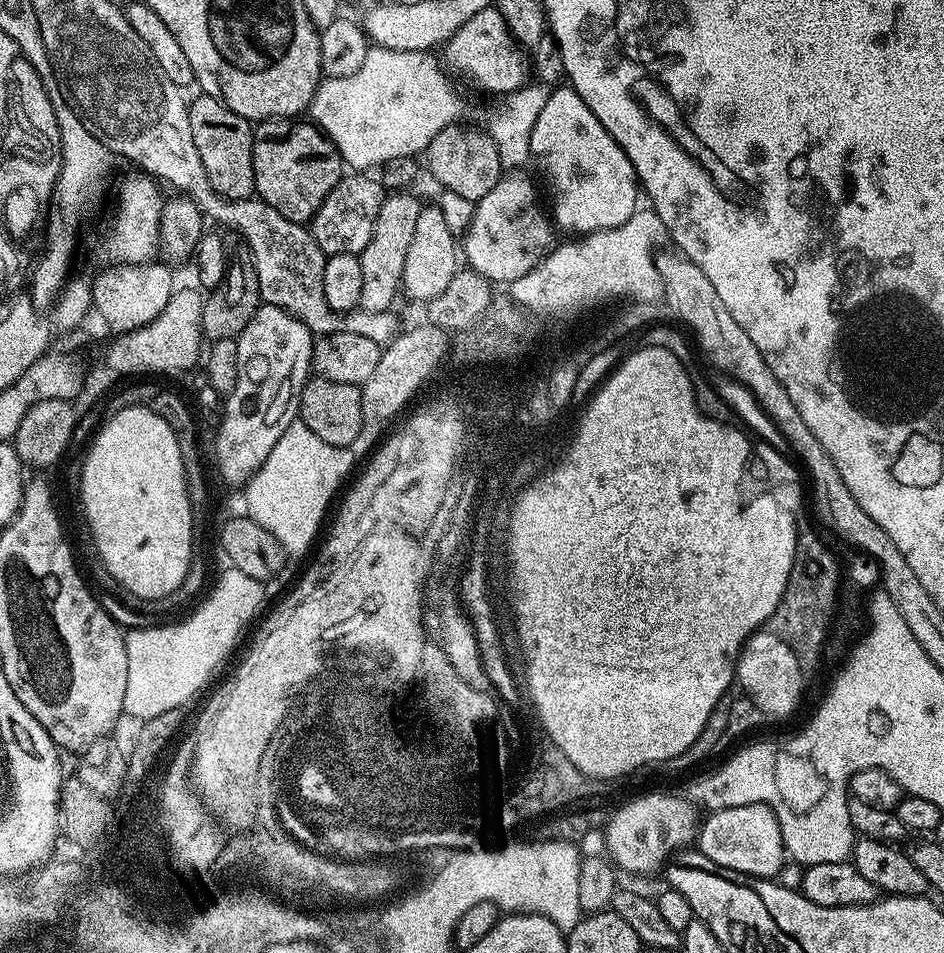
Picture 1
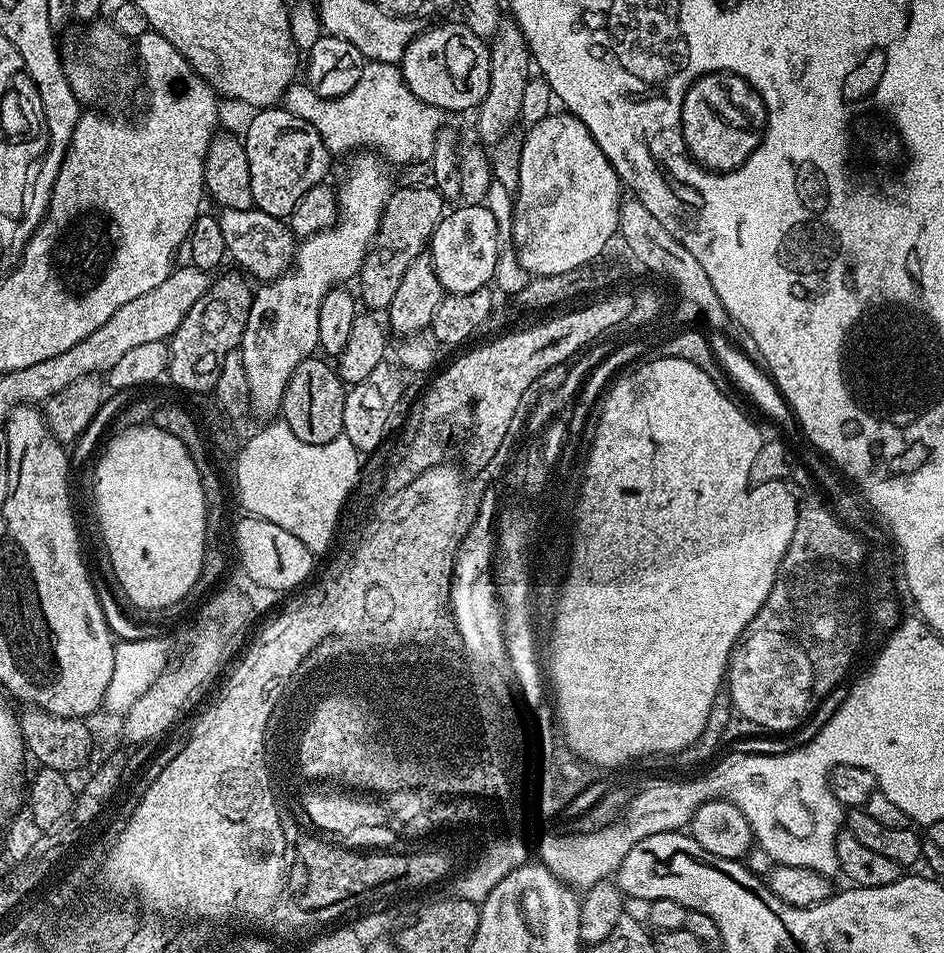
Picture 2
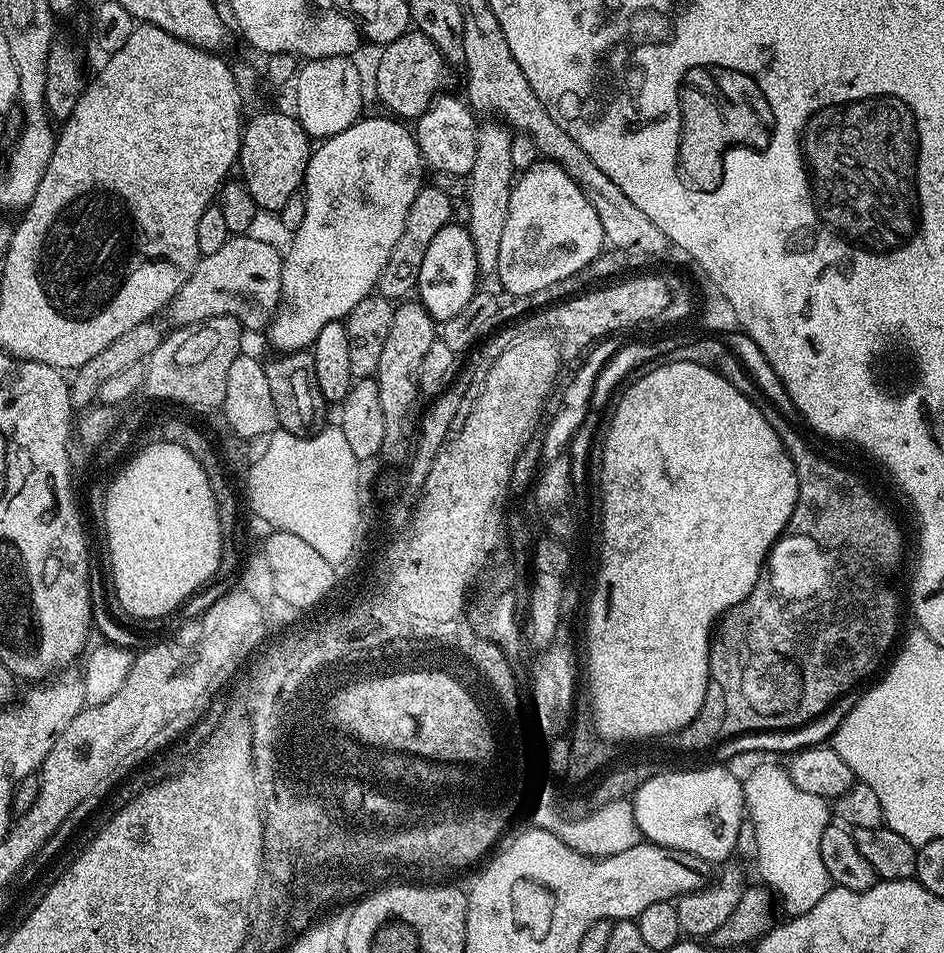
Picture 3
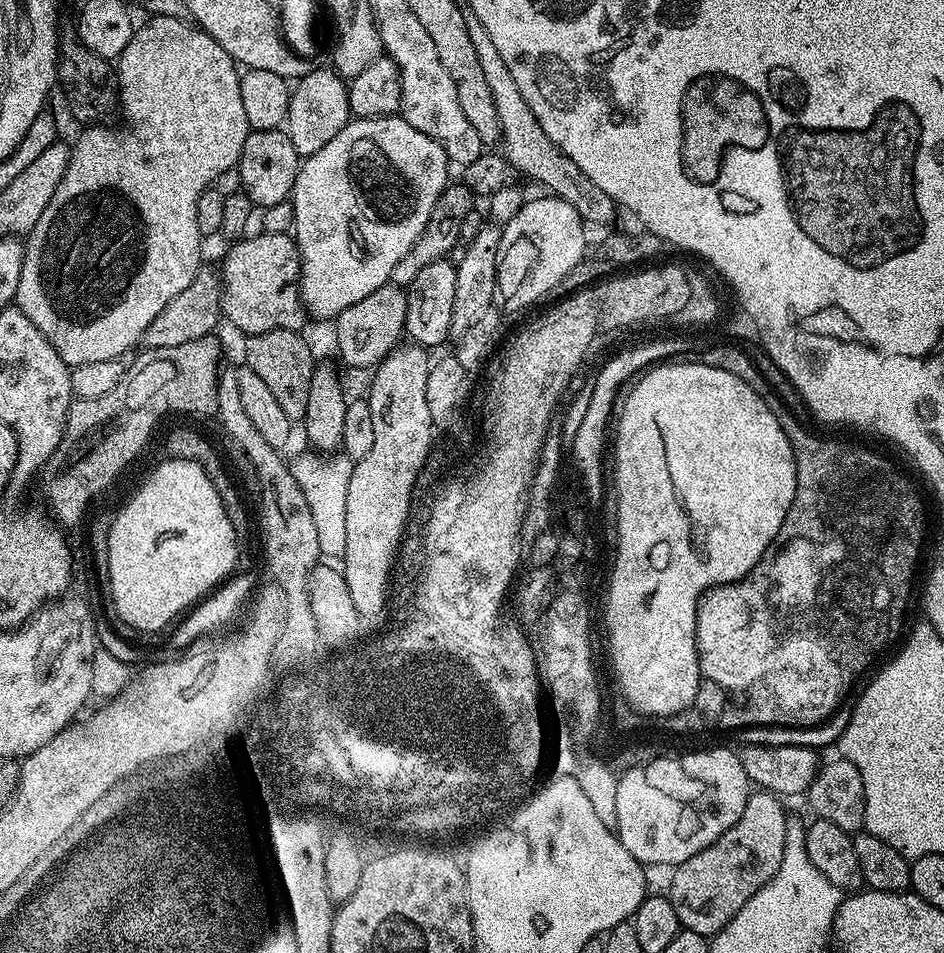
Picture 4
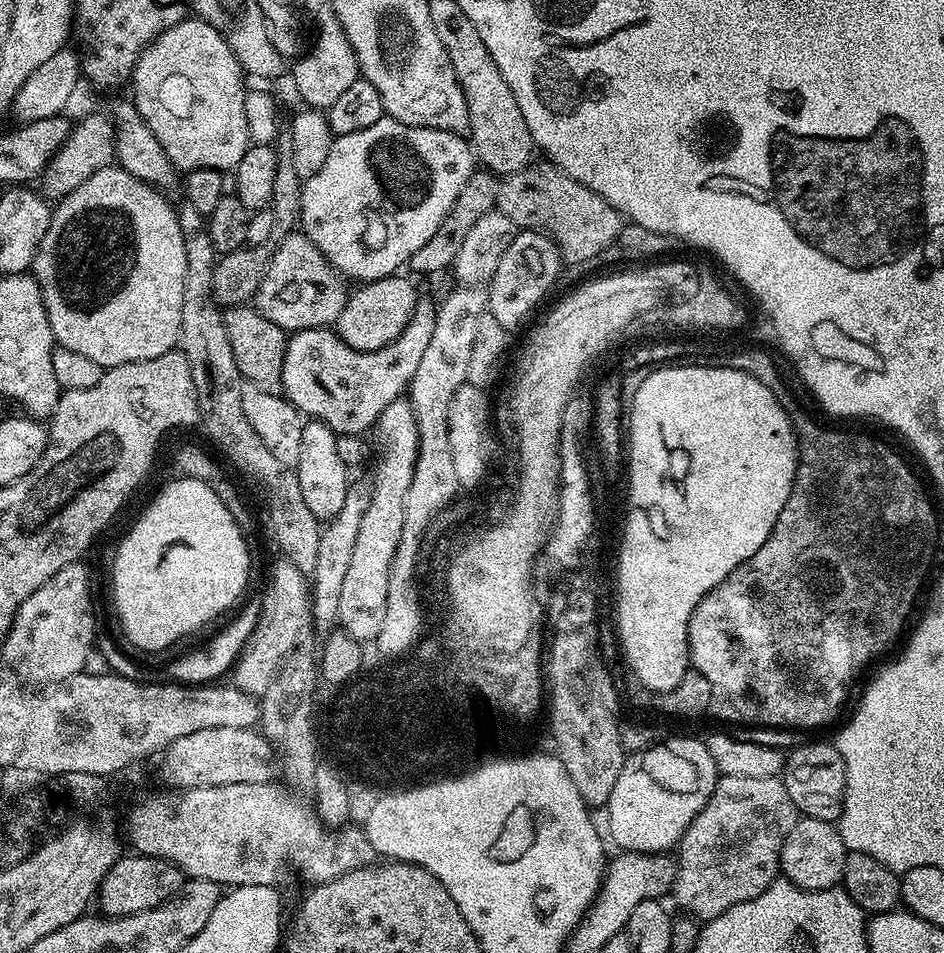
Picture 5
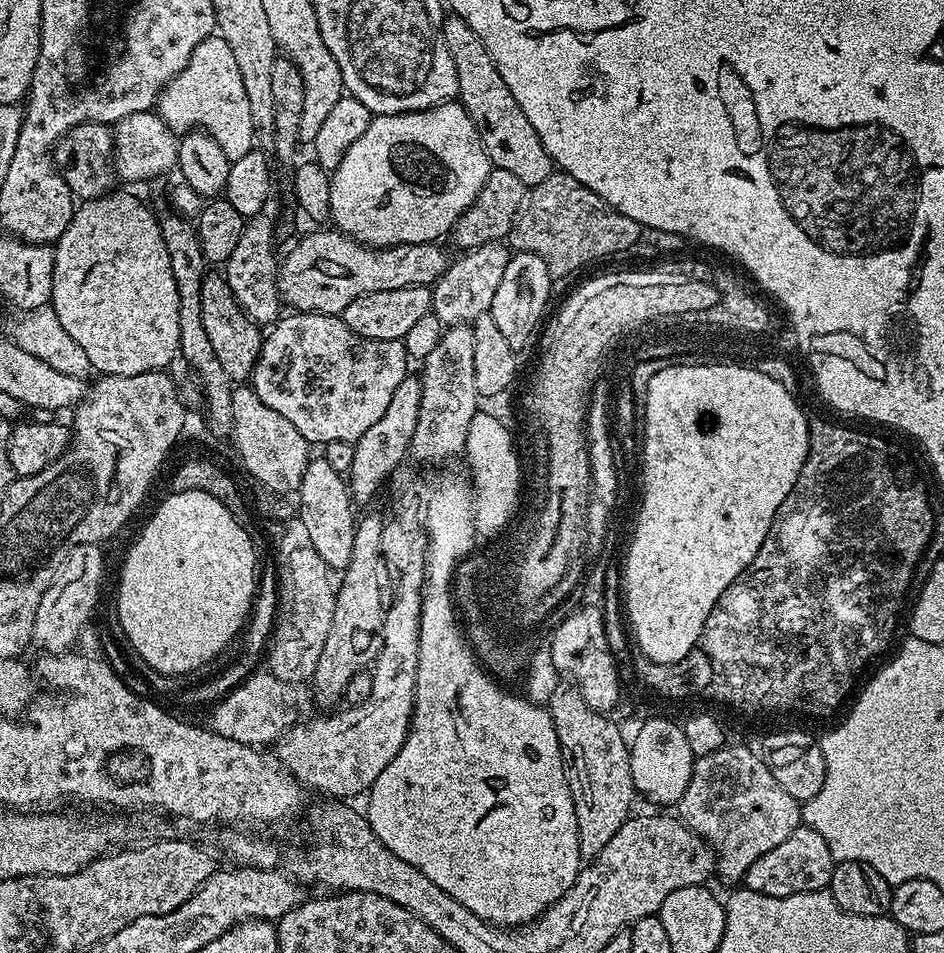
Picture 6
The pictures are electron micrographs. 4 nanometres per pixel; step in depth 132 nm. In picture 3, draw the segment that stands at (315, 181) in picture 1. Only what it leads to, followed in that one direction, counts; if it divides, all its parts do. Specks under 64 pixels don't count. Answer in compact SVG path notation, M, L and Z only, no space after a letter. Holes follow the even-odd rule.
M260 112L252 121L245 123L240 137L240 159L238 172L241 172L242 183L248 188L250 198L254 198L257 209L264 208L272 214L279 213L281 208L290 202L290 198L301 191L308 159L312 157L313 141L299 124L295 115L284 112Z

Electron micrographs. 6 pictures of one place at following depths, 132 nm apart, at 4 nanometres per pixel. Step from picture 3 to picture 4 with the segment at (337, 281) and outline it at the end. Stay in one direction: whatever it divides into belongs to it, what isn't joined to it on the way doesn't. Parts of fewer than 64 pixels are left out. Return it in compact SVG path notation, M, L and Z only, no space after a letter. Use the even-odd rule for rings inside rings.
M399 114L352 118L344 129L339 130L334 138L326 142L326 146L301 159L290 199L294 210L294 239L300 252L300 300L304 303L305 313L309 317L317 316L320 320L331 321L340 316L346 306L362 302L366 294L374 294L374 290L391 281L394 266L398 266L406 250L410 250L410 246L418 242L418 234L422 234L422 230L426 230L426 222L430 222L430 210L434 210L434 202L438 202L438 198L448 187L448 168L450 169L450 161L446 150L442 150L442 146L434 142L434 138L422 134L422 130L414 130L414 126L410 126L410 122L406 122Z

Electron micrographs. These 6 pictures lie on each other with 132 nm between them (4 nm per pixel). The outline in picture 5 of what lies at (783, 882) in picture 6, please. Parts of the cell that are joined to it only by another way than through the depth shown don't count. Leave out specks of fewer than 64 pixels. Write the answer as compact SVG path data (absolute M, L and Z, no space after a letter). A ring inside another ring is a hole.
M800 816L794 830L786 834L780 851L780 872L783 879L808 892L835 888L844 879L849 850L842 842L839 827L831 820Z

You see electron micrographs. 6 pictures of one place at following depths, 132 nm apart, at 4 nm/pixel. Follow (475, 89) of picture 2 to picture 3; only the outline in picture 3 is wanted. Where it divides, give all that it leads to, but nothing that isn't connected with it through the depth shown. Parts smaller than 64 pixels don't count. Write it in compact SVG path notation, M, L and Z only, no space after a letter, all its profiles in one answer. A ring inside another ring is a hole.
M415 30L404 32L402 38L383 45L379 52L380 57L376 60L377 98L389 108L387 111L393 117L415 121L443 89L440 87L444 84L446 69L444 55L436 49L434 42L430 42L430 38Z

